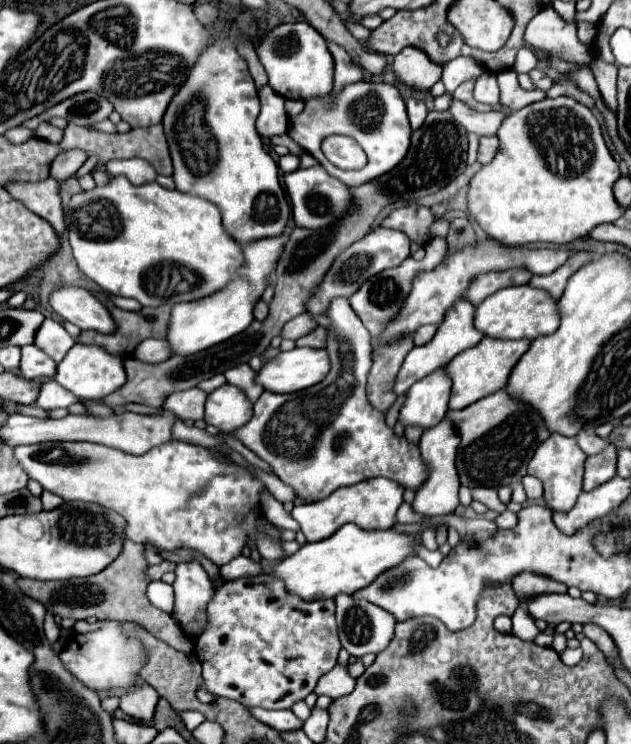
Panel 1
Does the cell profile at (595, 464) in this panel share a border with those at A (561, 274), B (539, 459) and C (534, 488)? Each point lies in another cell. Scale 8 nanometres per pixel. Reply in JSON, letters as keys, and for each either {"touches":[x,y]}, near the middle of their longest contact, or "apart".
{"A":"apart","B":{"touches":[583,473]},"C":"apart"}

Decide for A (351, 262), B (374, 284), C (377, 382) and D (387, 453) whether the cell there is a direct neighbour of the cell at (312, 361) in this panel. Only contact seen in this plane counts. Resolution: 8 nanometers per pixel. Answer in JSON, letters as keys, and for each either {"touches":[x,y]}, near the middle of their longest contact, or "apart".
{"A":"apart","B":"apart","C":"apart","D":{"touches":[309,386]}}

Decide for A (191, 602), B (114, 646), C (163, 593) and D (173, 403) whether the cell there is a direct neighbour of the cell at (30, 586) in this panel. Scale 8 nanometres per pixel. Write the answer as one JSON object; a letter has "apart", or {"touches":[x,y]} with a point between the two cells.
{"A":{"touches":[179,628]},"B":{"touches":[112,620]},"C":{"touches":[152,603]},"D":"apart"}

